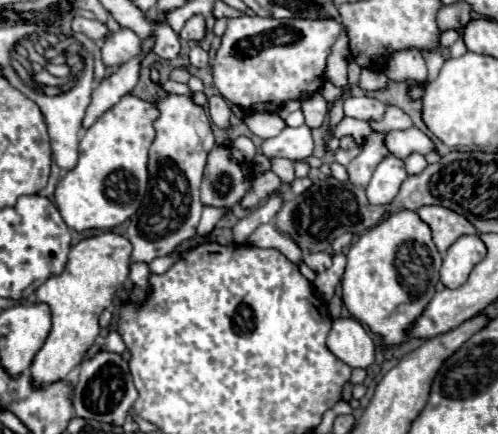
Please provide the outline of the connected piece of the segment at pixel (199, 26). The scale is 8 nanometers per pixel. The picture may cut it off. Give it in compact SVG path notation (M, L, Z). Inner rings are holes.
M192 16L184 28L180 30L180 38L184 40L192 40L192 42L200 42L204 38L206 26L204 26L204 18L202 16Z

